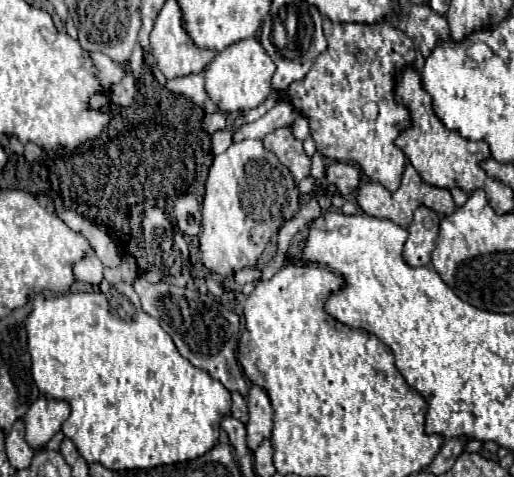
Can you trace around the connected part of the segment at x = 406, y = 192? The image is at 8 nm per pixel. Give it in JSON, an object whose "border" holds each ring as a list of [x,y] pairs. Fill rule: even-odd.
{"border":[[[407,164],[405,166],[405,172],[403,172],[403,180],[401,180],[401,186],[397,192],[389,192],[385,186],[381,186],[379,182],[369,182],[369,184],[363,184],[357,192],[357,204],[361,206],[361,210],[369,216],[375,216],[375,218],[389,218],[393,220],[397,226],[401,228],[407,228],[413,220],[413,212],[415,208],[419,206],[427,206],[431,210],[435,210],[437,214],[443,214],[443,216],[449,216],[451,212],[455,212],[455,202],[449,194],[449,190],[443,190],[443,188],[437,188],[437,186],[431,186],[431,184],[425,184],[419,176],[419,172]]]}

